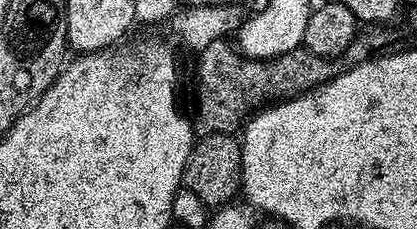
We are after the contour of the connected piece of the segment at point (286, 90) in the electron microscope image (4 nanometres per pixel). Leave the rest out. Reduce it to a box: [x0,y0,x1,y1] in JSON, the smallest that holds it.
[193,39,336,134]

